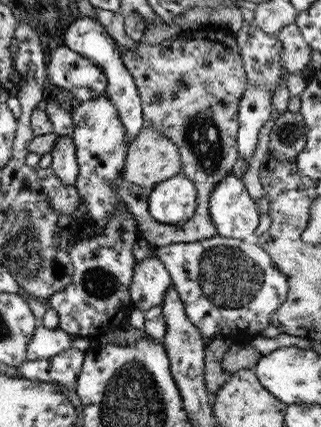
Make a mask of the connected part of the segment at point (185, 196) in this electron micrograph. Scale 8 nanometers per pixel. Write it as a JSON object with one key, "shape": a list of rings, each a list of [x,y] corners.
{"shape":[[[181,174],[159,182],[146,194],[149,214],[161,224],[177,225],[195,216],[197,189]]]}

